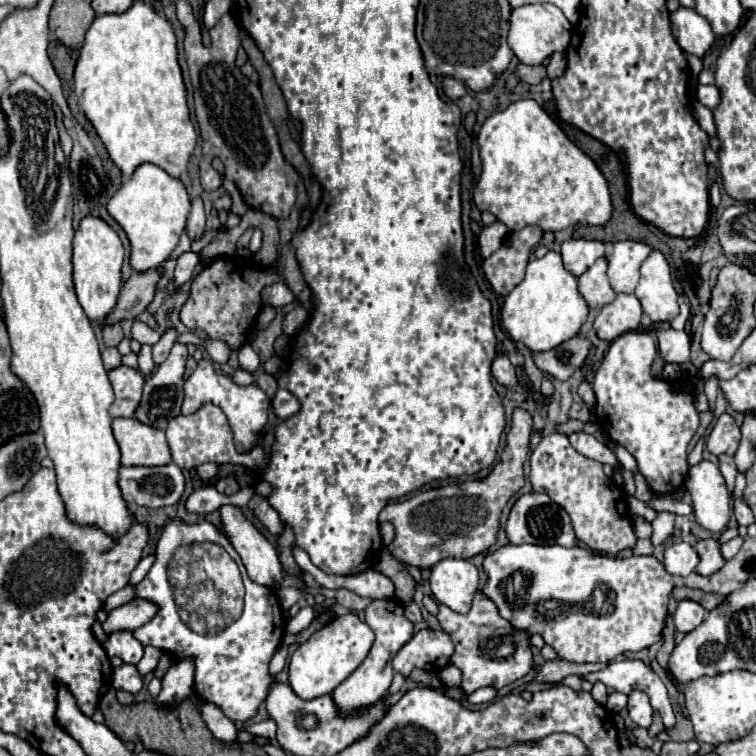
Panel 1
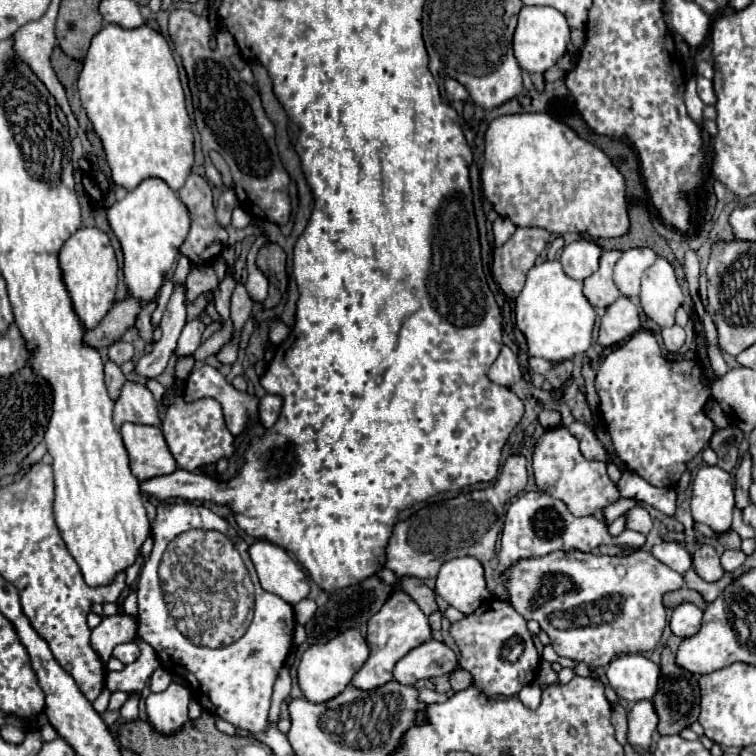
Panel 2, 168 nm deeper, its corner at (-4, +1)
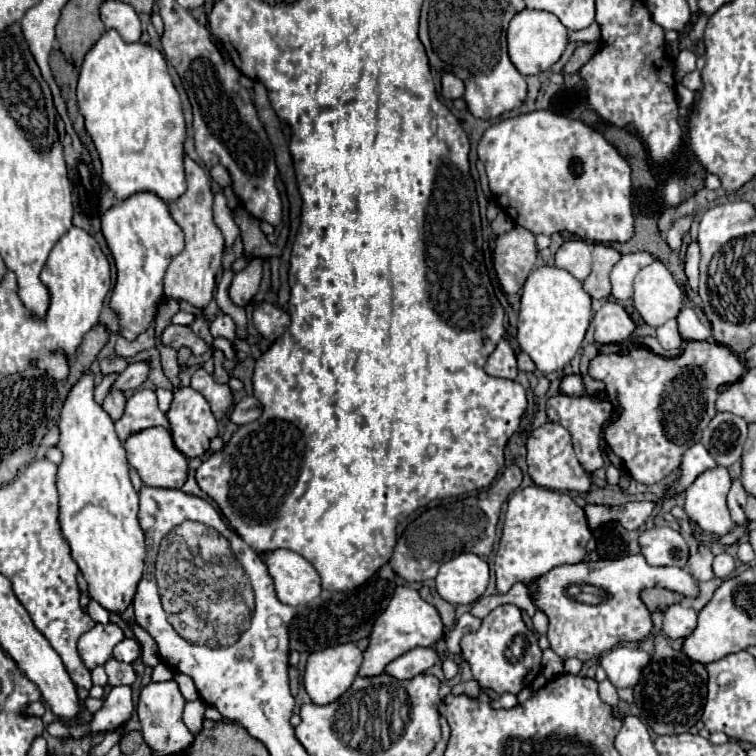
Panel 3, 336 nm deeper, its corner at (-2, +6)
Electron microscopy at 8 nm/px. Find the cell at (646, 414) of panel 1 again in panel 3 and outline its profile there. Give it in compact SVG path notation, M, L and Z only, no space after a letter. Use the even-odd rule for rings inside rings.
M688 342L688 346L676 358L662 358L644 346L632 348L626 354L598 354L598 358L594 358L594 362L590 362L588 372L594 380L602 380L606 384L606 394L610 396L612 404L618 408L618 416L612 422L608 422L604 428L604 438L610 444L612 452L622 458L624 466L628 468L630 476L636 482L656 484L656 482L664 480L666 476L670 476L680 466L682 454L700 440L702 430L708 426L708 422L716 414L714 402L718 398L718 386L736 382L742 376L744 366L738 360L738 356L732 354L722 344ZM678 378L688 380L684 386L686 390L680 390L678 398L672 400L670 390Z

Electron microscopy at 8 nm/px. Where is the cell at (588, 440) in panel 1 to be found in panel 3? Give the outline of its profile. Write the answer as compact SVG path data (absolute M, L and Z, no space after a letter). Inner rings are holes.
M558 394L546 402L546 412L552 422L562 424L572 434L572 444L574 444L576 456L586 472L594 472L596 468L600 468L604 464L602 454L600 454L600 434L602 434L604 422L612 418L612 404L610 402L602 400L602 396L598 396L598 398L586 398L586 396L572 398L572 396Z

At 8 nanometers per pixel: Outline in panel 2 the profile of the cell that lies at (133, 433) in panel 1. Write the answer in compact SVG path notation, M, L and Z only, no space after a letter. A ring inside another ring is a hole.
M124 423L120 433L130 455L130 469L138 481L170 475L178 469L160 427Z

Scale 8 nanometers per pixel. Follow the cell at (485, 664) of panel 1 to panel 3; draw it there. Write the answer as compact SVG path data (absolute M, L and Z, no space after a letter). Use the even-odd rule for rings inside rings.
M512 604L494 608L482 620L482 626L476 632L462 636L460 648L480 686L496 694L518 694L522 688L530 686L542 672L542 650L538 646L538 636L524 624L520 610Z

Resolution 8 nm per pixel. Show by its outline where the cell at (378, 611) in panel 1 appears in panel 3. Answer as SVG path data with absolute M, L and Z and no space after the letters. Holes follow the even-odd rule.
M396 586L394 596L388 604L388 608L376 618L374 630L370 632L368 648L364 650L364 662L360 666L360 676L378 676L384 672L384 668L404 652L416 648L416 646L432 646L436 640L442 638L444 626L436 612L436 608L420 598L420 594L414 588L408 586Z

